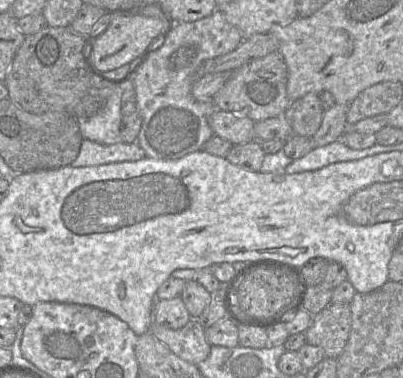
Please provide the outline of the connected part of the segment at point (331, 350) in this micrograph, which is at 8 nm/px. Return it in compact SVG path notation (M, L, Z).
M331 303L312 317L312 322L304 332L306 344L323 349L326 357L337 359L343 352L351 329L351 310L349 304Z

